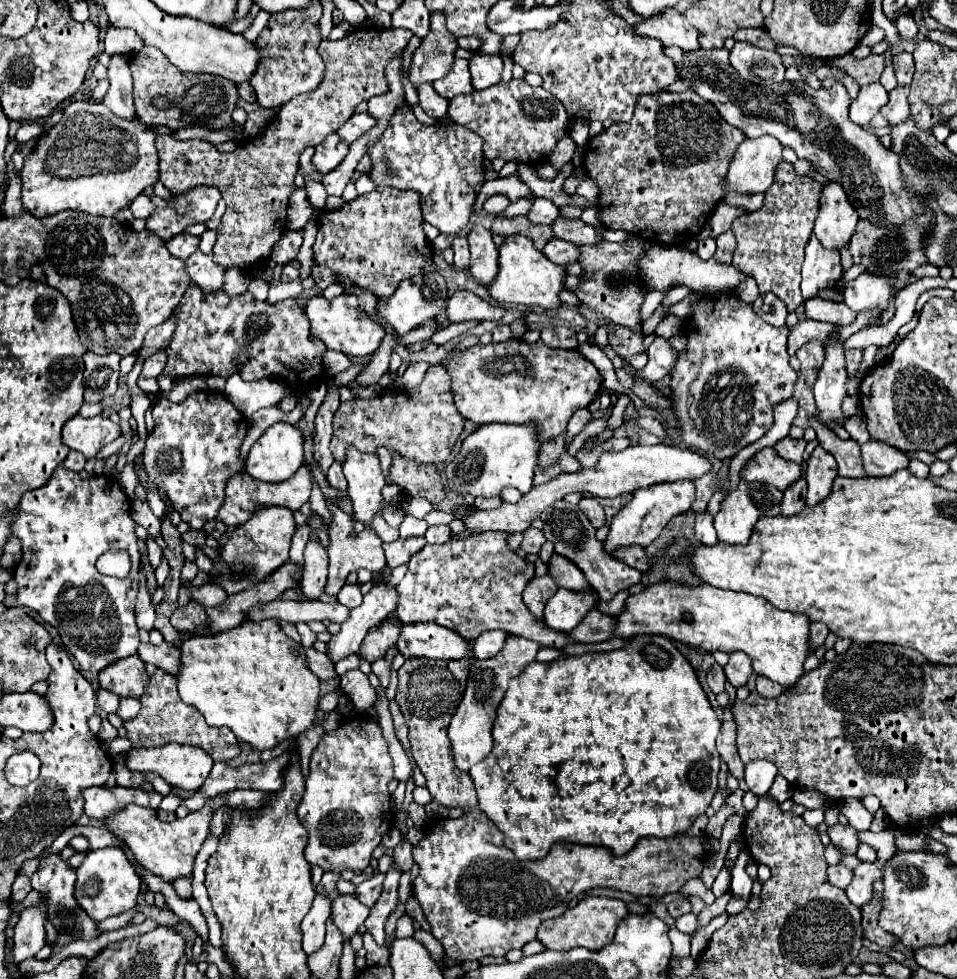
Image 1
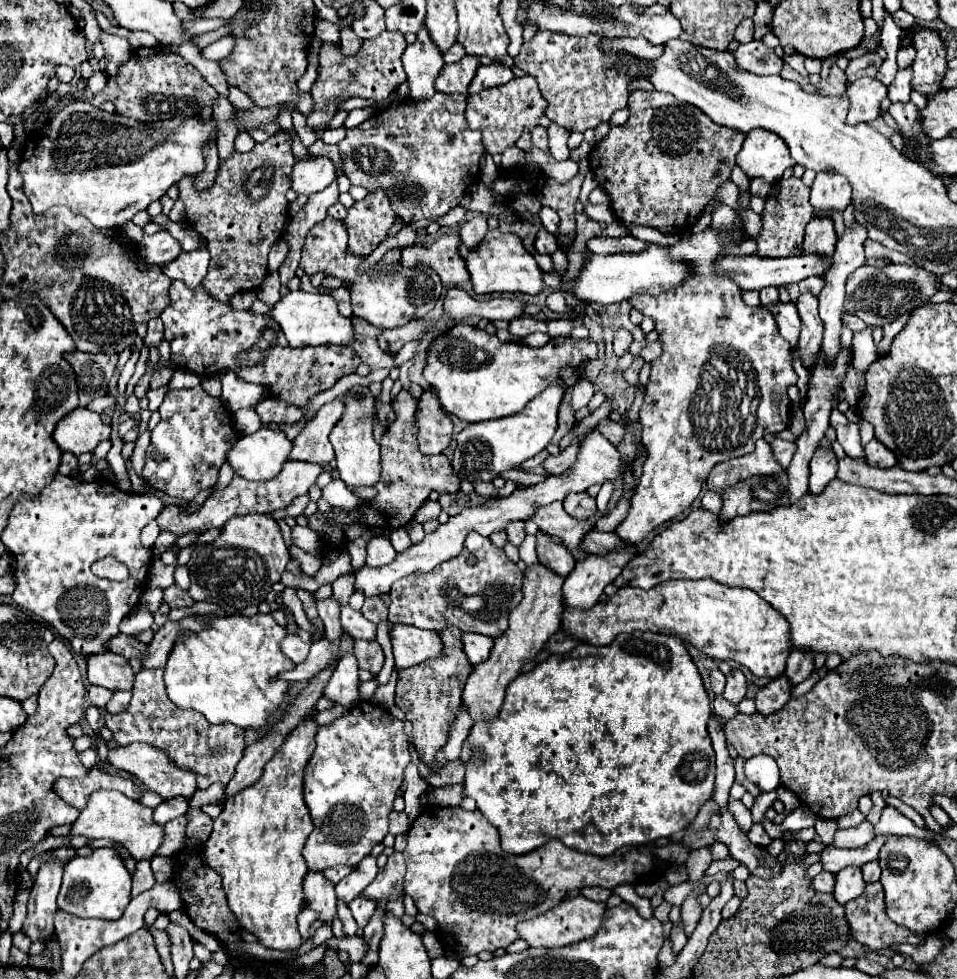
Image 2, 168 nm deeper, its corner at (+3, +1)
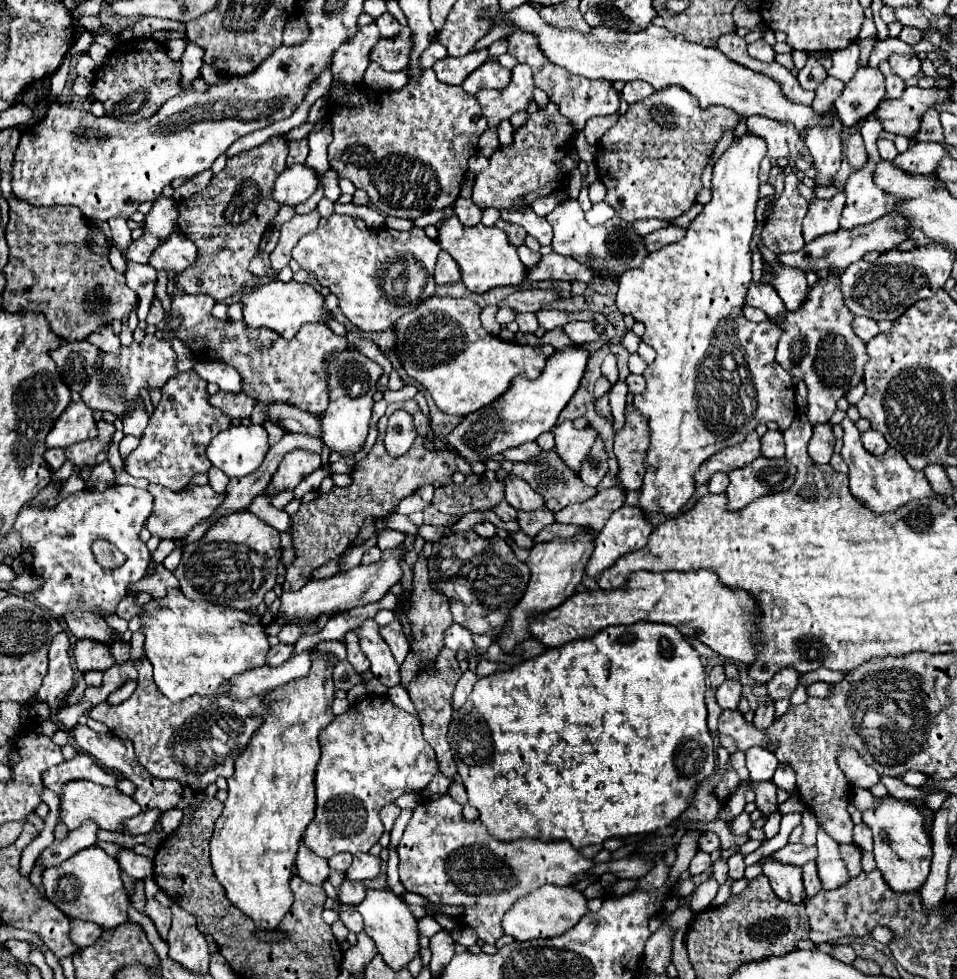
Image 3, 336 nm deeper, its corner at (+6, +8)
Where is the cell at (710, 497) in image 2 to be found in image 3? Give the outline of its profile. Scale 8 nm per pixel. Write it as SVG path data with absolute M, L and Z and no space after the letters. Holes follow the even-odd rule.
M717 472L717 474L713 474L711 476L711 480L709 480L709 492L713 492L713 494L721 494L721 492L725 492L727 490L727 484L729 484L729 478L727 478L727 474L723 474L723 472Z

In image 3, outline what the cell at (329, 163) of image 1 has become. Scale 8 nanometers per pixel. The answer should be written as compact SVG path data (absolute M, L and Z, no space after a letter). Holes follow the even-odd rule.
M295 164L293 168L281 172L275 180L273 200L277 204L297 206L317 190L317 184L319 180L311 168L307 168L305 164Z

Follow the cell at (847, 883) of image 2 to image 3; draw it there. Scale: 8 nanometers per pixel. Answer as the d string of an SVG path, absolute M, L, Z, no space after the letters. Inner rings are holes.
M823 830L817 832L817 872L819 872L819 880L823 890L835 890L839 886L843 886L849 880L847 868L839 856L839 844L827 836Z

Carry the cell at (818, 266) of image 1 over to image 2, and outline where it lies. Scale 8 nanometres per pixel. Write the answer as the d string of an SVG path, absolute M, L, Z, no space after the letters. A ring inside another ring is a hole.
M814 217L804 235L804 253L806 255L822 255L826 259L832 259L834 247L836 247L836 233L834 223L830 217Z

